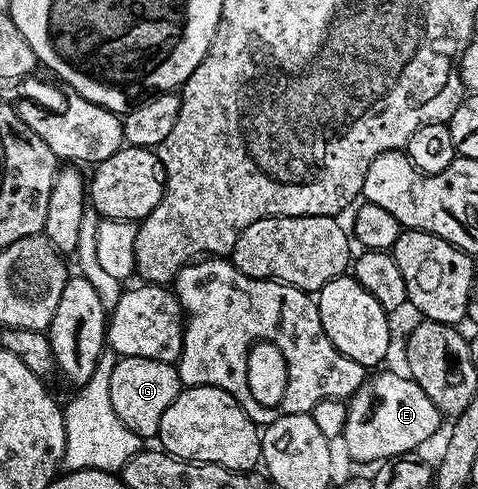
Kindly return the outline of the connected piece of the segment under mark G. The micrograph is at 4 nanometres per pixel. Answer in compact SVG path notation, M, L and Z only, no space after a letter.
M120 357L114 367L114 375L110 375L110 403L114 411L118 411L118 419L122 419L122 423L142 439L155 438L159 434L166 407L170 407L181 392L180 373L171 361Z

